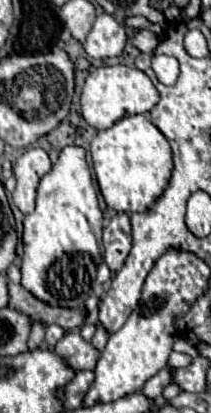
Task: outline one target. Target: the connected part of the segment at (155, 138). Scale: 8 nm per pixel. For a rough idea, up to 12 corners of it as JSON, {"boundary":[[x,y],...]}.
{"boundary":[[145,114],[95,130],[91,158],[107,206],[149,210],[173,172]]}

